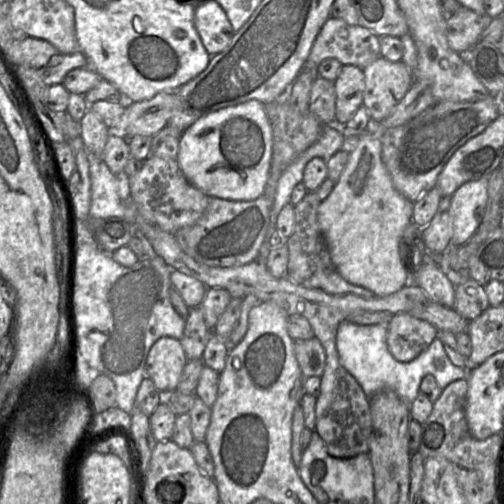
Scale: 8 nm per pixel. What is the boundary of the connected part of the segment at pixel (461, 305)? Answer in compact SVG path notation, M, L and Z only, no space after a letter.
M467 279L455 287L454 309L467 321L481 315L489 306L484 289L473 279Z

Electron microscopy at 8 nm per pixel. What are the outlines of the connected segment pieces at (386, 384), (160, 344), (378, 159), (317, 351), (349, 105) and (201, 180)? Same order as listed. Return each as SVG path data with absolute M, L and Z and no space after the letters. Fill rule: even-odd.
M348 320L342 321L336 332L336 349L340 364L356 379L369 398L381 390L392 390L406 404L410 405L420 393L420 383L424 376L433 375L438 385L444 389L458 379L466 378L467 368L455 366L447 356L438 337L410 362L400 362L390 353L387 343L387 322L374 325L359 325ZM435 359L441 359L442 368L437 368Z
M160 337L150 348L145 371L159 392L173 392L188 359L179 339Z
M365 132L356 138L350 146L349 158L344 170L342 171L338 181L335 183L331 193L318 206L317 221L321 230L322 236L329 251L331 261L337 272L349 283L361 286L370 290L375 296L387 296L397 292L402 287L411 282L411 274L406 271L399 255L399 242L402 232L406 226L412 222L413 202L399 193L392 182L389 172L387 171L382 161L382 143L380 140L380 133Z
M316 337L307 340L295 340L294 353L305 378L321 377L326 364L326 353Z
M342 65L335 87L335 123L344 126L362 106L364 93L363 68L355 65Z
M249 100L200 117L181 134L177 162L184 176L209 197L250 201L264 194L273 134L264 104Z

